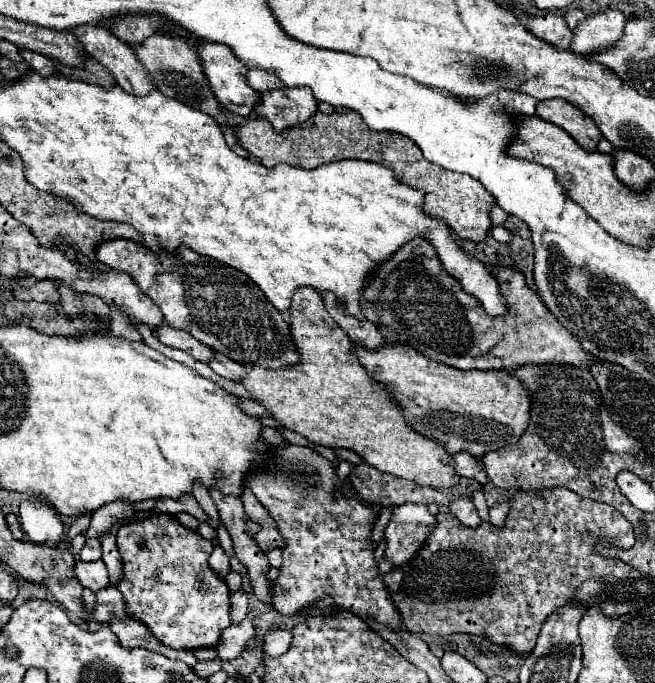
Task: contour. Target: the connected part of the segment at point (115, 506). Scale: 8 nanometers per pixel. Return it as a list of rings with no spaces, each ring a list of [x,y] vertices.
[[[131,501],[107,503],[107,505],[99,507],[97,511],[93,511],[91,527],[85,531],[85,537],[97,537],[99,533],[107,531],[119,519],[127,519],[127,517],[133,517],[133,515],[135,515],[135,509],[133,509]]]

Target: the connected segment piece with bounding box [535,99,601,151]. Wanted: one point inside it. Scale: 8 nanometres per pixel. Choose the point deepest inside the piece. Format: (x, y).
(582, 129)

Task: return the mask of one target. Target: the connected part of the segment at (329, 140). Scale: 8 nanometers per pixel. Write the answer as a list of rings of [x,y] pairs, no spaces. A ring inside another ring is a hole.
[[[317,111],[303,125],[295,125],[281,133],[277,133],[273,125],[265,121],[265,117],[247,117],[245,123],[235,127],[235,135],[241,147],[247,149],[251,155],[259,157],[259,161],[265,163],[267,167],[289,163],[293,167],[313,169],[319,167],[321,163],[331,163],[339,159],[365,159],[365,161],[381,163],[393,171],[393,177],[399,183],[409,185],[413,189],[421,189],[425,193],[423,211],[435,219],[445,221],[461,239],[471,239],[479,243],[485,239],[487,231],[491,229],[489,209],[495,201],[493,195],[485,191],[477,179],[463,173],[441,169],[425,161],[423,153],[407,137],[389,131],[371,131],[361,121],[359,113],[347,111],[347,113],[325,115]]]

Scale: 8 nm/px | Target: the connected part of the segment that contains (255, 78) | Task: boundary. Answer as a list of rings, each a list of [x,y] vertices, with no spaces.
[[[255,69],[247,73],[247,83],[259,93],[271,91],[271,89],[283,89],[281,81],[277,81],[277,77],[273,77],[273,73],[261,73]]]

